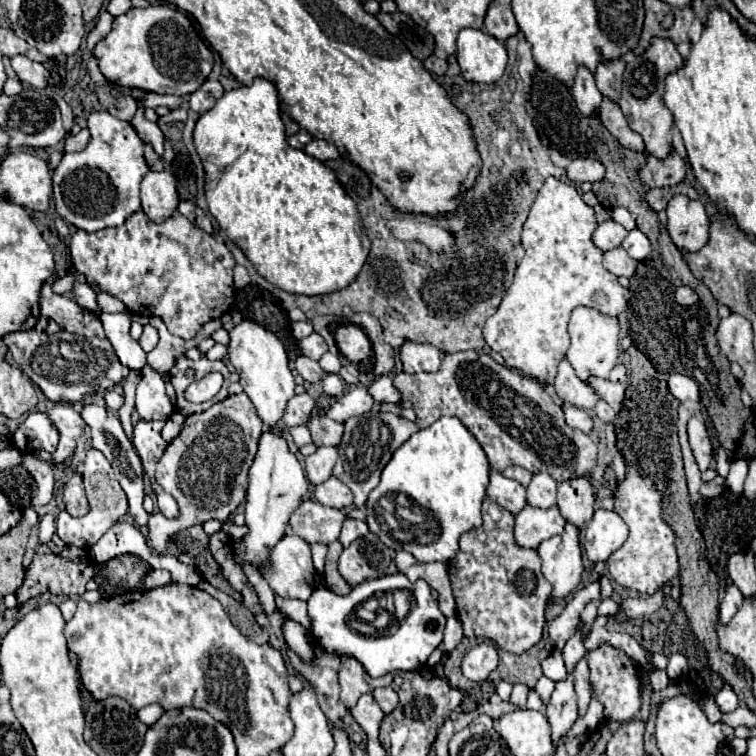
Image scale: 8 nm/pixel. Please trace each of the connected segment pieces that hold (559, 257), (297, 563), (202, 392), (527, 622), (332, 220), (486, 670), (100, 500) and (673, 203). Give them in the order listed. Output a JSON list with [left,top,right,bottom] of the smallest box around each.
[[484,177,628,383],[262,535,316,601],[186,373,222,403],[450,497,550,653],[194,79,370,295],[462,645,498,681],[56,449,128,549],[666,195,710,251]]

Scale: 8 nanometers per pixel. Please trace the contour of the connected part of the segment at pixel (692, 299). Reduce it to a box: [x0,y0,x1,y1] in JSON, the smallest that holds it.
[676,287,698,307]

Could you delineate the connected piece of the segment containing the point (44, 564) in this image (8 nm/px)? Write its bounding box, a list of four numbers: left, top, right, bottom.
[18,553,94,603]

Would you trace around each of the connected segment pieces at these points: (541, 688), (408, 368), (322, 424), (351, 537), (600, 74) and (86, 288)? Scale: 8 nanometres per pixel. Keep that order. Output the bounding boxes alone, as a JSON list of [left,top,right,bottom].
[[534,677,554,705],[400,341,442,373],[308,415,344,447],[338,517,368,547],[594,61,624,101],[72,281,100,313]]

